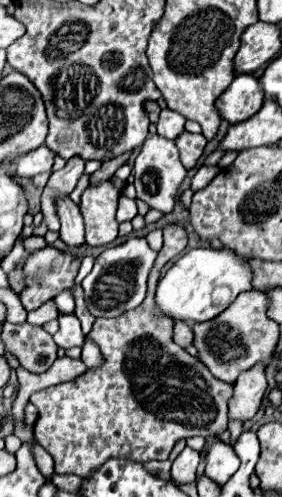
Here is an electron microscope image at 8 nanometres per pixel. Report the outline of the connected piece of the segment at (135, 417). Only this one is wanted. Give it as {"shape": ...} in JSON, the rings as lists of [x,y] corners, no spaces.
{"shape":[[[168,225],[164,229],[164,247],[152,267],[148,279],[148,295],[140,307],[128,311],[114,319],[96,319],[90,339],[98,343],[104,363],[96,369],[86,369],[84,375],[74,381],[60,383],[40,393],[30,395],[30,403],[38,409],[38,421],[34,425],[36,441],[52,455],[56,473],[72,473],[78,477],[88,477],[92,467],[102,465],[108,457],[132,457],[134,461],[152,461],[168,459],[172,447],[186,437],[210,437],[226,431],[228,425],[228,399],[232,397],[232,385],[216,381],[204,363],[188,355],[182,347],[172,341],[170,317],[164,317],[156,309],[156,285],[160,279],[160,269],[184,251],[188,239],[186,231],[180,225]]]}

